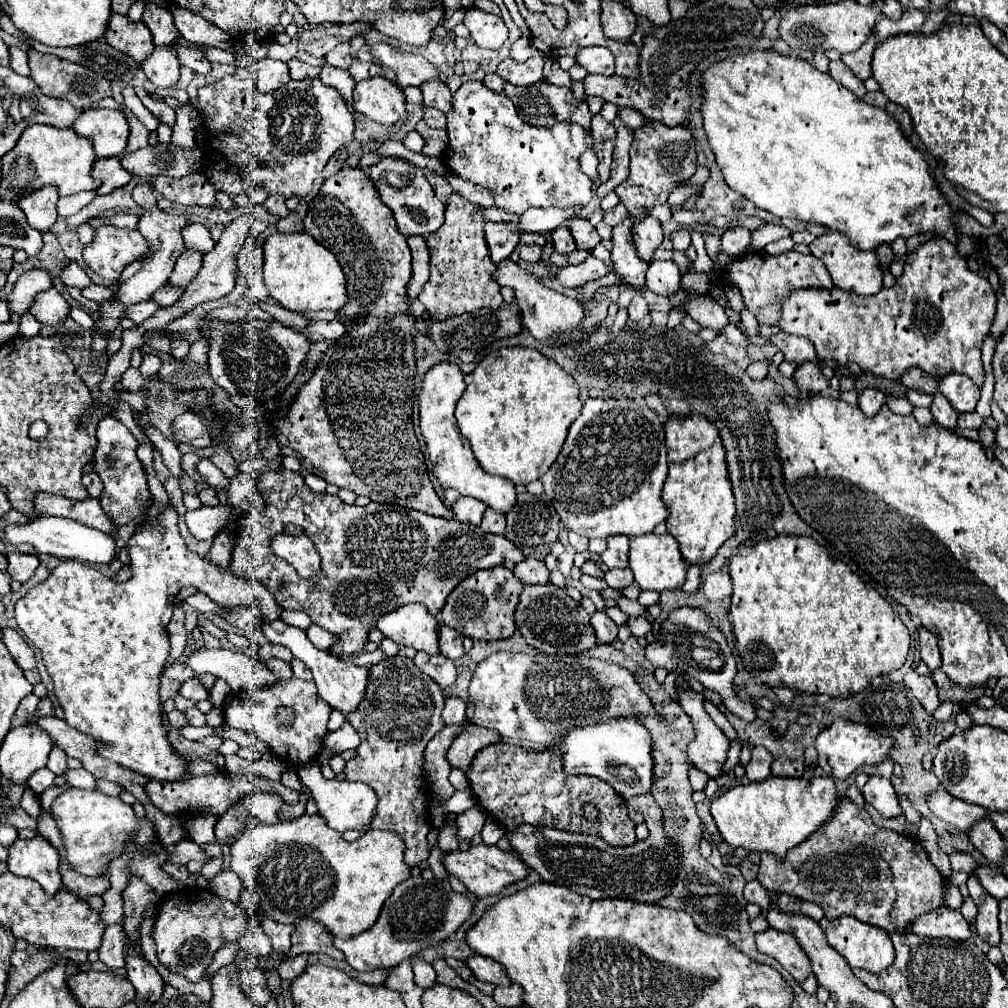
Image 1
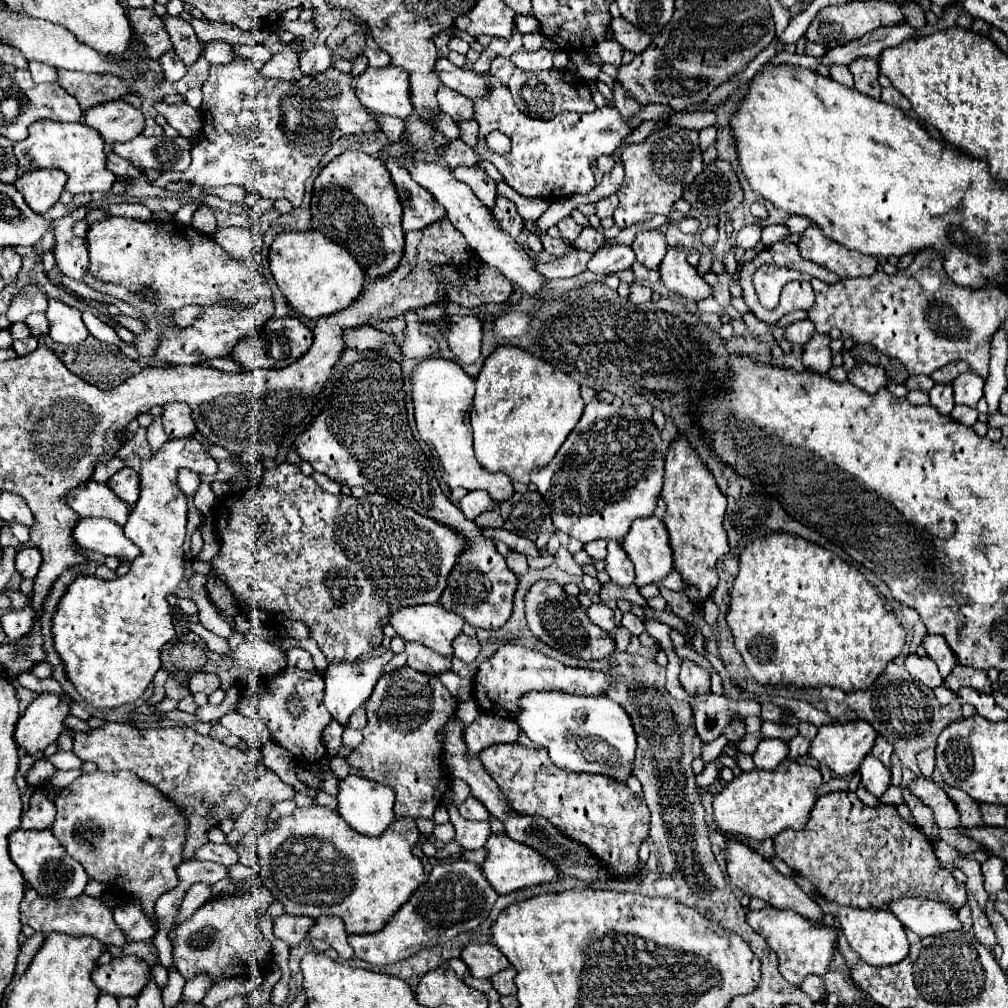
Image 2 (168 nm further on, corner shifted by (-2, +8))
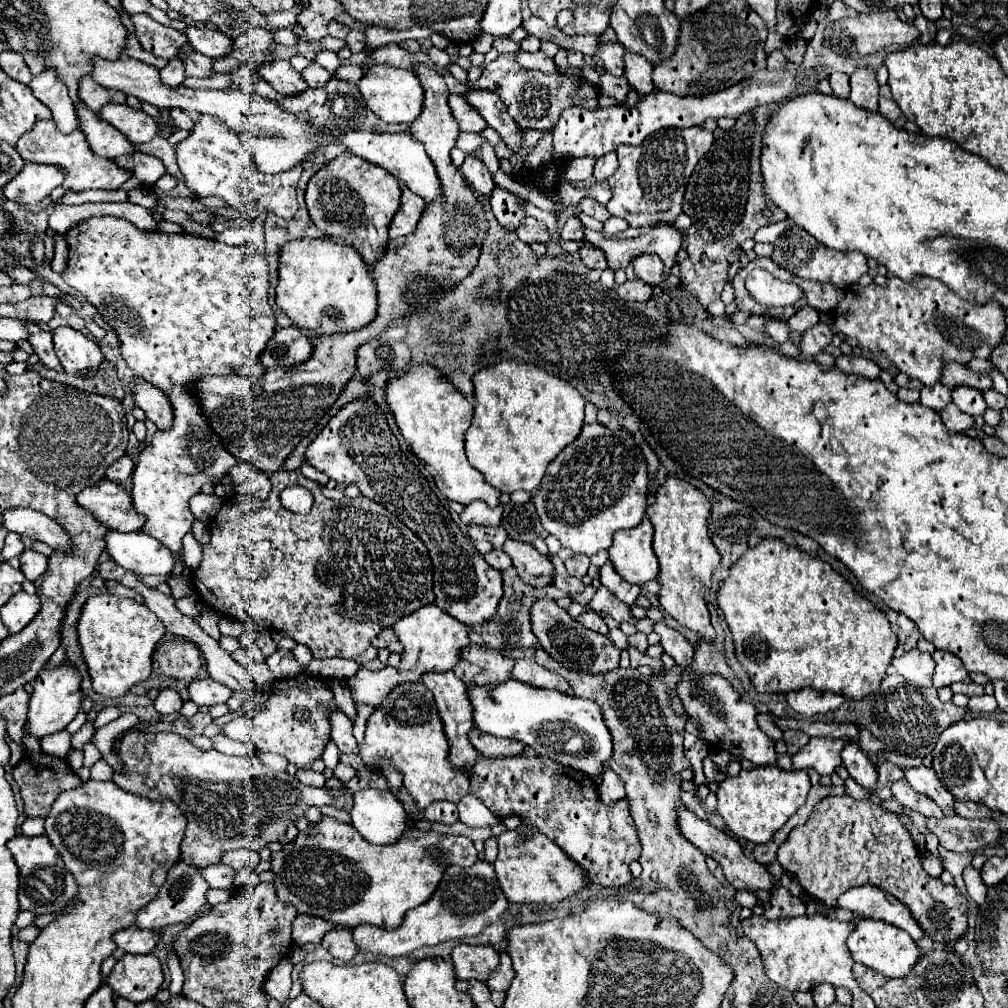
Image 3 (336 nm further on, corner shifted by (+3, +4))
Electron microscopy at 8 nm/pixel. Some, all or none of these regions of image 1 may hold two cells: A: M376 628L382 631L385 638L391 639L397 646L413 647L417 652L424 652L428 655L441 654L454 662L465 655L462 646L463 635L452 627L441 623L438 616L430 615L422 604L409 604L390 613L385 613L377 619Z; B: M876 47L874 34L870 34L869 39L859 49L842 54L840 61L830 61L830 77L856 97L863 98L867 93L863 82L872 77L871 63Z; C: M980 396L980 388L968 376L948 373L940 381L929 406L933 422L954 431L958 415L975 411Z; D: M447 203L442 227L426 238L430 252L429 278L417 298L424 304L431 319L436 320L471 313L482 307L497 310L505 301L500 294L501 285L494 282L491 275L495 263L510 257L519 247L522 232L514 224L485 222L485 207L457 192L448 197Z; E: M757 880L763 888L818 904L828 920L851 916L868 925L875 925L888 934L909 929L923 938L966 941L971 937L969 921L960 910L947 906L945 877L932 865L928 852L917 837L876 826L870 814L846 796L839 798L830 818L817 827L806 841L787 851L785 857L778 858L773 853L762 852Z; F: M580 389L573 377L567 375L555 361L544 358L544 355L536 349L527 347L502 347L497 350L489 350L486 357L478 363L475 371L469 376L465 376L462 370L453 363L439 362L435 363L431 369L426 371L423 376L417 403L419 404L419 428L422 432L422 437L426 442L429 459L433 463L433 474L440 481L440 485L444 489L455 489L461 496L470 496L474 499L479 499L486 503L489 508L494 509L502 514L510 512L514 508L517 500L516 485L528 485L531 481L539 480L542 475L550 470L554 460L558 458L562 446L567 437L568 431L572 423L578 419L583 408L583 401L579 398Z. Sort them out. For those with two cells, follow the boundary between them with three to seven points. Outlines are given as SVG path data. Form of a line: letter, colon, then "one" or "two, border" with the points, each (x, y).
A: two, border (441, 623), (438, 628), (440, 653)
B: two, border (840, 60), (851, 71), (862, 82)
C: two, border (938, 392), (943, 394), (949, 404), (959, 413)
D: two, border (485, 222), (484, 238), (489, 256), (494, 264)
E: two, border (947, 906), (941, 906), (919, 914), (910, 923), (909, 929)
F: two, border (466, 377), (464, 390), (454, 409), (459, 432), (487, 472), (503, 476), (514, 486)

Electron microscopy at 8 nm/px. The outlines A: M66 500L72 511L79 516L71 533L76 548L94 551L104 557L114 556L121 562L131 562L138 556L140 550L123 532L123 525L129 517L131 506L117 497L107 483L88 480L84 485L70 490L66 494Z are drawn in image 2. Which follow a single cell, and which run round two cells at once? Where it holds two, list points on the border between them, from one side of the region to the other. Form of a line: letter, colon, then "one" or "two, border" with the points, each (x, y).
A: two, border (79, 518), (81, 516), (105, 517), (122, 527)

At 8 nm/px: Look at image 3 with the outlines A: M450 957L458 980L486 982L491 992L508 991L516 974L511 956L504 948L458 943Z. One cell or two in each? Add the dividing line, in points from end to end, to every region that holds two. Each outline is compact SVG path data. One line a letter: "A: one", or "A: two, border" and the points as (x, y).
A: two, border (501, 949), (498, 964), (486, 981)

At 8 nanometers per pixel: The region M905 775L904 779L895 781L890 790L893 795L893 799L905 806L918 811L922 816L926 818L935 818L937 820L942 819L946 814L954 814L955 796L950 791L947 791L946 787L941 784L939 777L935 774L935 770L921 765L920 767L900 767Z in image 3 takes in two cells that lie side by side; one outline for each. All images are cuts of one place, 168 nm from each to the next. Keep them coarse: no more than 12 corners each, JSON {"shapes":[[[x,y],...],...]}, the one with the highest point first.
{"shapes":[[[900,767],[905,780],[933,799],[945,814],[954,814],[955,796],[935,770]],[[905,778],[889,791],[896,802],[926,818],[946,816],[933,799],[917,793]]]}

